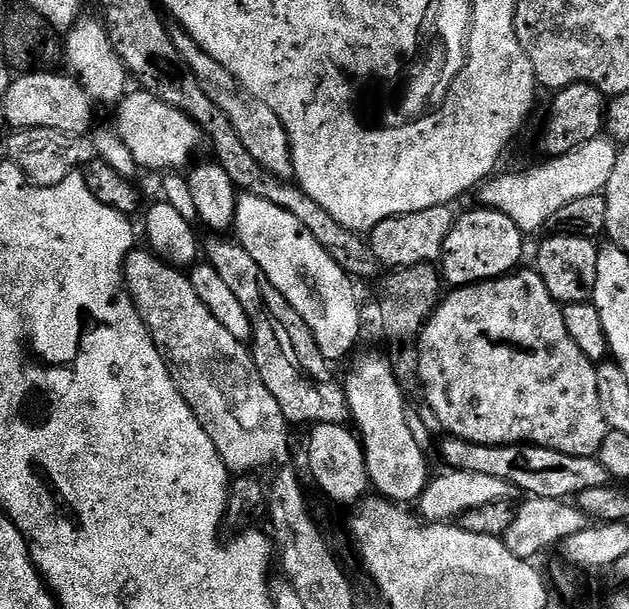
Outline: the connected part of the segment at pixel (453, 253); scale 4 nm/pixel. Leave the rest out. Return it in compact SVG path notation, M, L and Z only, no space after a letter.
M475 206L472 212L467 212L456 219L455 225L449 230L449 238L445 238L443 255L441 257L441 275L452 289L463 288L467 284L482 284L485 280L498 280L520 267L519 259L523 256L524 232L509 218L509 214L501 214L492 208Z

